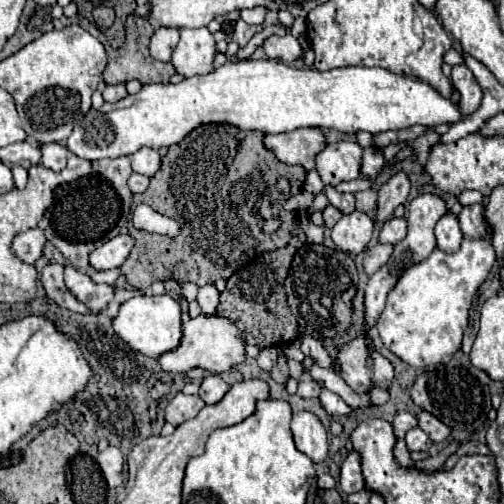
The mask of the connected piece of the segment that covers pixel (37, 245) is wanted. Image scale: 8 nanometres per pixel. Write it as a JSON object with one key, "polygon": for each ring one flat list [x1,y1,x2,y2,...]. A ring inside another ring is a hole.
{"polygon":[[34,228,34,230,26,230,26,232,20,232,14,236,12,240,12,252,22,260,22,262,28,262,28,264,34,264,42,250,44,250,44,244,46,244,46,236,40,228]]}

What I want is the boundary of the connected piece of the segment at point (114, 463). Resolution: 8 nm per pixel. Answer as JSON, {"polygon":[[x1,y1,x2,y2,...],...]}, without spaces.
{"polygon":[[108,446,104,452,98,454,96,460,102,468,108,488,118,488,122,484,122,464,124,464,122,452,116,446]]}

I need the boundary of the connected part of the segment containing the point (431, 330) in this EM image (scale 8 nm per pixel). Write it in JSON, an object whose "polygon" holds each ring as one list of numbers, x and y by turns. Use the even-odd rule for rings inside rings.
{"polygon":[[464,238,458,252,446,254,436,248,430,258,406,270,376,324,384,346,414,368,446,364,460,350,472,296,486,280,494,260,496,254,488,240]]}

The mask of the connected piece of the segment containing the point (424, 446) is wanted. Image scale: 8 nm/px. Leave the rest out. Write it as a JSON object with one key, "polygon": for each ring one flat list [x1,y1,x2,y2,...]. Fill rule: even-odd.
{"polygon":[[420,428,410,430,404,440,406,440,406,446,408,446,410,452,428,452,428,448,432,446,428,434,424,430,420,430]]}

